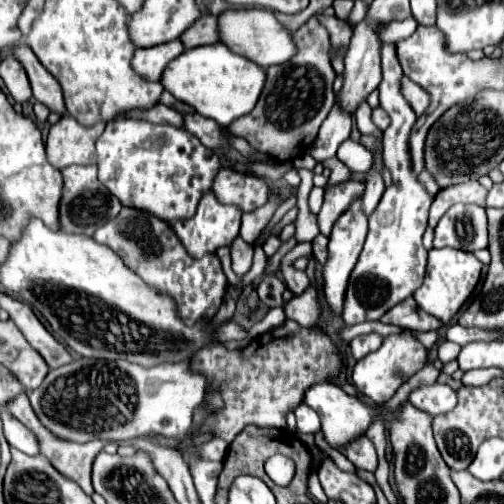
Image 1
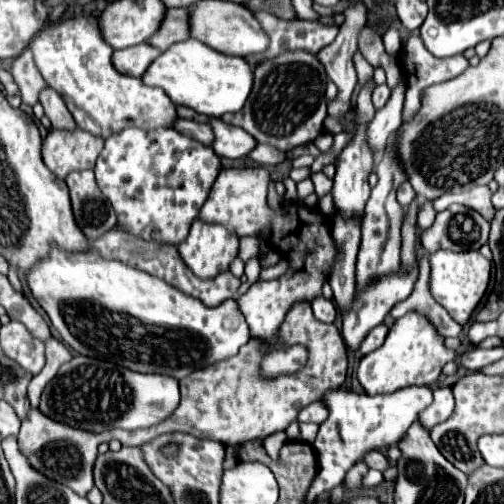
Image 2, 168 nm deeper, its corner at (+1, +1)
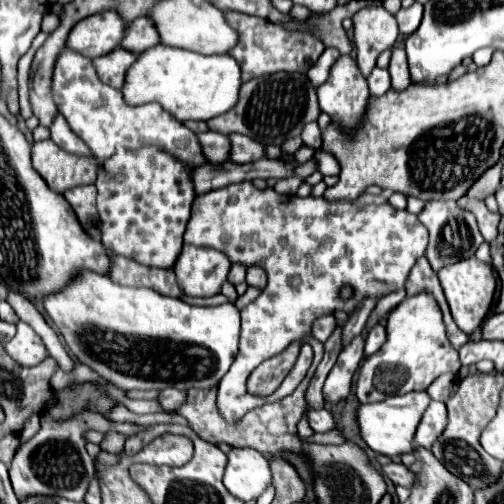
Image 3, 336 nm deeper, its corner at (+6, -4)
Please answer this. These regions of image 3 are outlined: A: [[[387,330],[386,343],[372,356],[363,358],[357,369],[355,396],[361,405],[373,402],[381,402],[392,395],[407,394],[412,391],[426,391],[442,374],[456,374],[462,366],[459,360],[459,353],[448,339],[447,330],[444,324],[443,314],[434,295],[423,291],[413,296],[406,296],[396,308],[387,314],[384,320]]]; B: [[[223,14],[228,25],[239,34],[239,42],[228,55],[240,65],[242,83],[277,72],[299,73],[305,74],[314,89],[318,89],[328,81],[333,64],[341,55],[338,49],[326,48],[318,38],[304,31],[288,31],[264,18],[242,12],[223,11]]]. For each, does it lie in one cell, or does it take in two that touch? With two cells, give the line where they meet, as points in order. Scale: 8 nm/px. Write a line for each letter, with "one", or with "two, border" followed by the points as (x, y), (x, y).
A: one
B: two, border (326, 48), (316, 61), (305, 73)

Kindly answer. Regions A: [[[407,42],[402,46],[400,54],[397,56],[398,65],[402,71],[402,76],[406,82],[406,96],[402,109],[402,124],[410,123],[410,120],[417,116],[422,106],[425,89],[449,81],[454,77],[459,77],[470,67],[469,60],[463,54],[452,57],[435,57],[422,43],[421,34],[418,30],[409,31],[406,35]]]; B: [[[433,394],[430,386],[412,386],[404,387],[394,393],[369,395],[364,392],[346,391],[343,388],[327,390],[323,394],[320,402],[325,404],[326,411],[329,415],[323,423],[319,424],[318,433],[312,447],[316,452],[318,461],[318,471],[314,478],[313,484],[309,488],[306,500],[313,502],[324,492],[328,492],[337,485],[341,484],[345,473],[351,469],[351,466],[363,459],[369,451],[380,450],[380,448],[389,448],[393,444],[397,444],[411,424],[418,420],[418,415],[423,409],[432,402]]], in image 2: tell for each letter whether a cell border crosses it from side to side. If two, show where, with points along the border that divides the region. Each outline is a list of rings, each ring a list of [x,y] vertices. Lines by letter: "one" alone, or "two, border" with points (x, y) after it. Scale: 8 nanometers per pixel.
A: one
B: one

